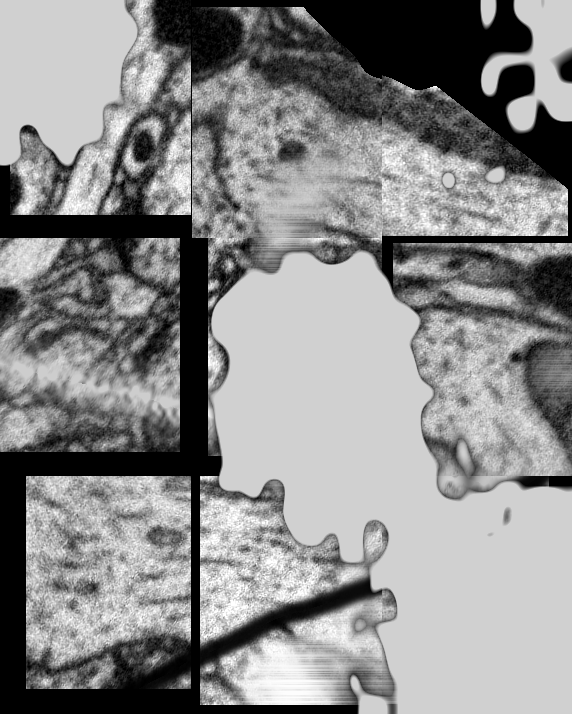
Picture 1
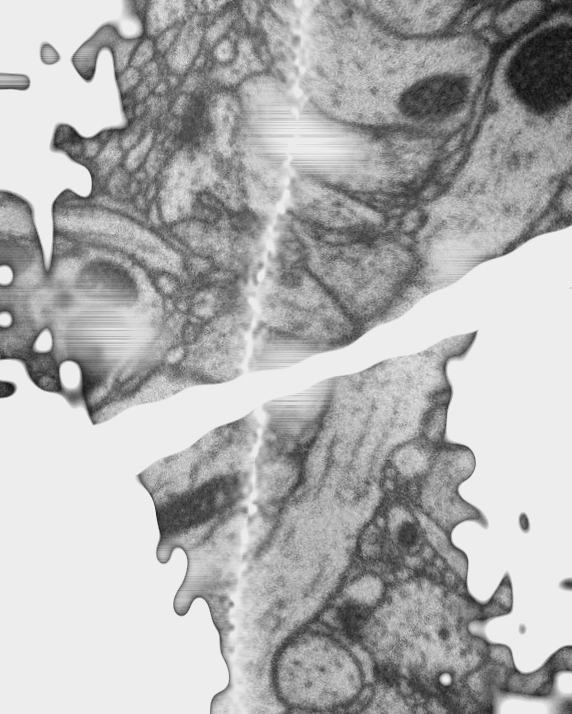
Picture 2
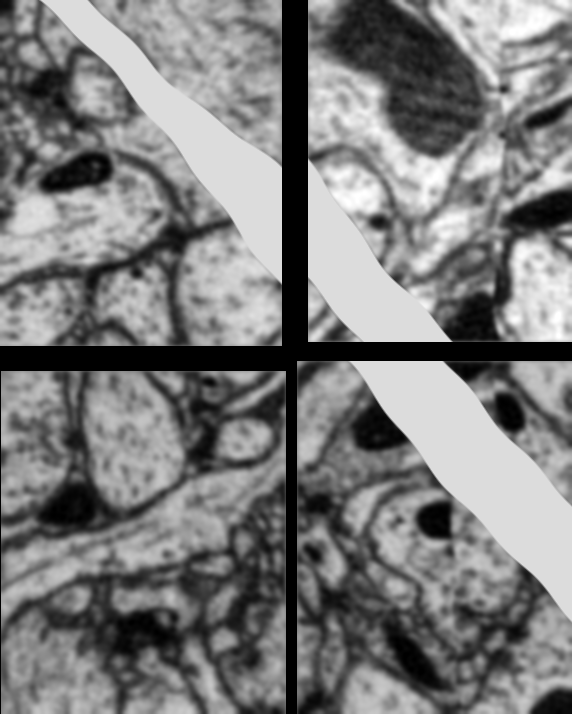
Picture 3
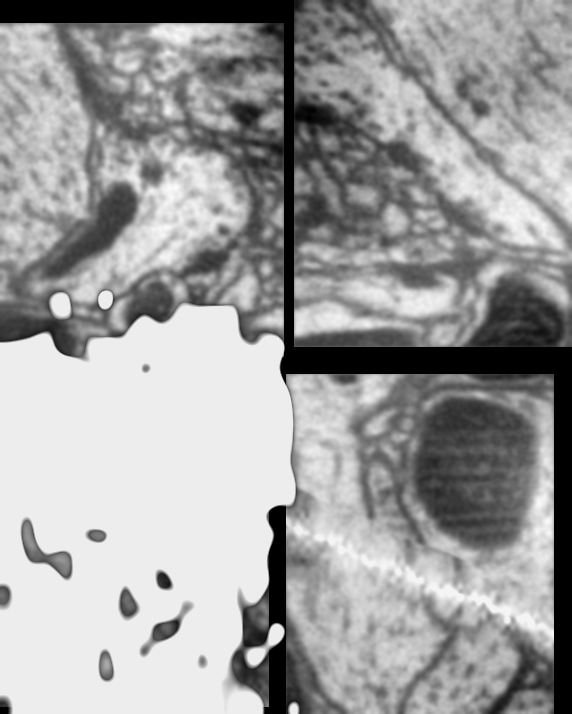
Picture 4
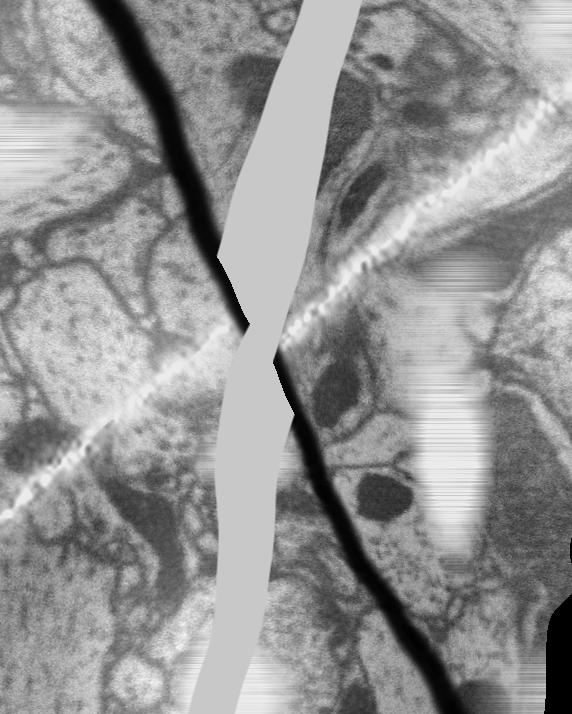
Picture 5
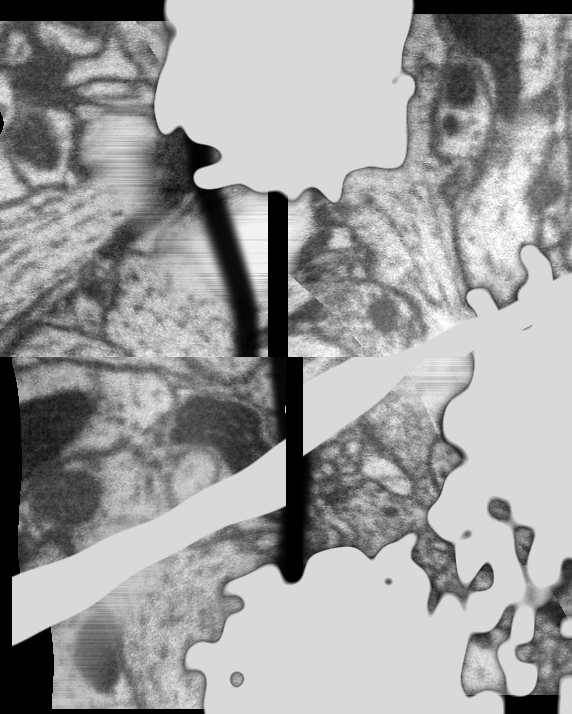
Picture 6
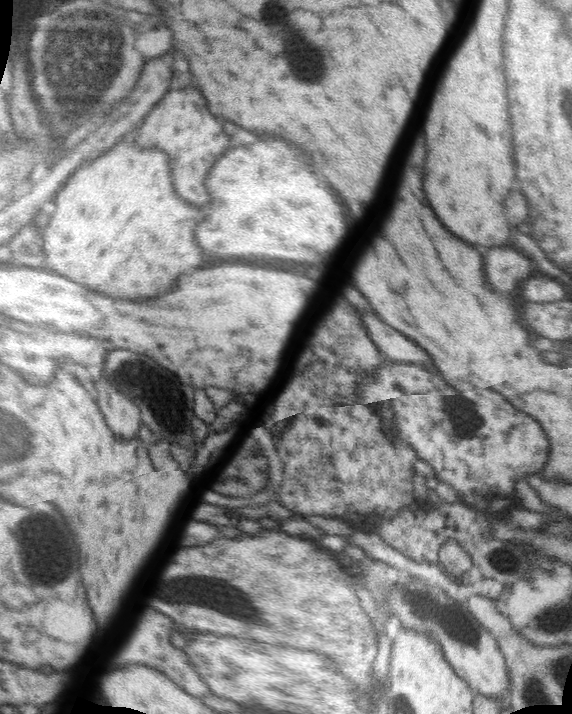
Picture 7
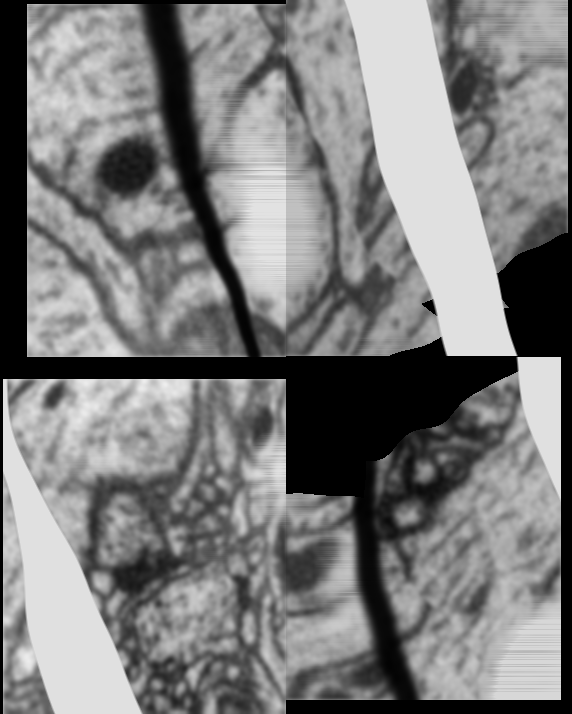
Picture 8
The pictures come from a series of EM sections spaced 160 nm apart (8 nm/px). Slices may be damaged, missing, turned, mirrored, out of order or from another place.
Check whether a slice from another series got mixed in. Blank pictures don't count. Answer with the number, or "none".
2

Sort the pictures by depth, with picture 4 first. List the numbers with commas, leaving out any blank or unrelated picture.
4, 1, 8, 7, 6, 5, 3

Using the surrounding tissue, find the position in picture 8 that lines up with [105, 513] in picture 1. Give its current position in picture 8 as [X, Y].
[80, 528]

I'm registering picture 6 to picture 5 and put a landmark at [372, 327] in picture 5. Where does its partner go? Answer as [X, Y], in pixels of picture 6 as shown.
[454, 259]

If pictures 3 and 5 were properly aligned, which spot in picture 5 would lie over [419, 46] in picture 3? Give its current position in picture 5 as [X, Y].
[264, 84]

